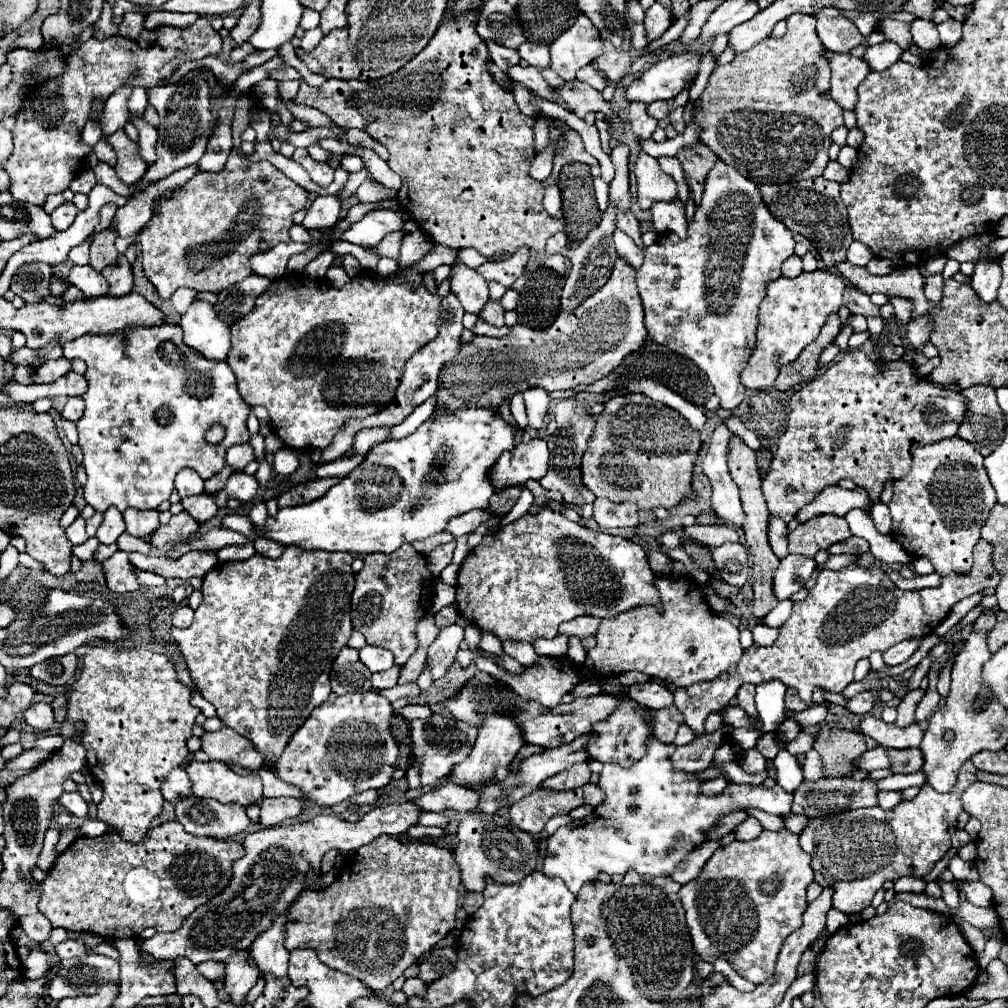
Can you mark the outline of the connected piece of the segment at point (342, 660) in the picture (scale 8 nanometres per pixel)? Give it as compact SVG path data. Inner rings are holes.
M342 648L338 658L332 664L332 692L342 696L348 692L366 692L370 690L370 672L358 658L358 650Z

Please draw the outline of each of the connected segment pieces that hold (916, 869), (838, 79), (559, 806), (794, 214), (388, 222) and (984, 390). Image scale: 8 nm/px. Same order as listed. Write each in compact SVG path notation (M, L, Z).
M968 760L962 764L954 788L946 794L922 786L914 800L902 800L892 810L874 806L812 818L800 834L800 846L812 856L812 868L822 872L836 890L836 898L832 896L834 908L844 914L860 914L872 904L874 892L886 880L896 882L904 876L926 876L950 850L950 838L958 830L958 816L962 812L960 796L964 788L976 782L976 774L976 766Z
M826 52L826 56L828 56L830 68L832 68L832 88L830 88L832 98L844 110L854 110L856 100L858 100L856 90L868 76L868 64L860 58L846 56L846 54Z
M534 790L530 796L512 804L510 820L524 832L540 832L548 818L568 814L572 808L582 806L582 790L572 792L542 792Z
M824 178L786 182L786 184L766 184L760 186L762 202L770 208L772 216L778 218L788 230L800 232L804 238L814 240L818 254L830 268L836 262L844 262L846 248L852 244L852 232L848 224L846 208L840 200L840 184L828 182Z
M380 210L380 212L370 212L360 222L352 224L342 234L342 238L368 248L368 246L376 246L386 234L396 232L402 226L404 226L404 220L398 210Z
M972 386L960 394L968 400L968 412L958 436L976 446L982 456L988 456L1004 438L1006 414L998 406L992 386Z

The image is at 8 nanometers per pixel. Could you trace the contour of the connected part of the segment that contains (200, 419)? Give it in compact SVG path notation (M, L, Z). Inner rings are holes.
M162 324L152 328L128 328L118 334L88 334L70 344L64 344L66 358L82 358L86 362L88 390L84 394L86 410L76 422L80 434L80 448L84 452L84 466L88 474L86 502L96 512L106 512L115 506L124 512L126 508L150 510L170 498L174 476L180 468L190 466L204 480L212 478L224 468L226 450L234 444L246 444L250 404L240 396L236 388L236 376L226 362L208 360L198 350L188 348L182 342L180 326ZM214 424L224 426L226 436L218 444L204 440L206 430Z

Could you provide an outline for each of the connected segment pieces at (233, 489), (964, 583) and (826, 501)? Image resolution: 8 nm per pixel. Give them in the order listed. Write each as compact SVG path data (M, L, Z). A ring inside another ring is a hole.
M236 472L236 474L232 474L232 476L228 478L226 488L224 488L222 492L218 492L214 498L216 498L216 502L218 502L220 506L224 506L224 500L226 500L228 496L238 498L242 504L250 504L250 502L256 498L258 488L260 488L260 484L258 484L258 478L256 478L256 476L246 474L246 472Z
M976 548L974 566L968 576L944 576L938 588L920 592L902 592L894 588L888 574L878 566L846 566L838 572L824 568L808 598L794 602L792 614L780 626L780 634L772 646L752 646L744 652L736 672L724 672L714 682L676 688L674 706L684 714L684 722L698 736L704 734L706 716L726 708L742 684L764 684L776 678L782 684L796 688L800 698L811 707L814 688L822 686L830 692L842 692L852 682L852 672L860 658L868 658L872 652L884 654L906 638L932 634L958 600L996 584L998 574L992 564L976 562Z
M828 486L820 492L820 496L804 506L798 514L796 520L798 522L806 522L818 514L840 514L844 516L848 510L852 508L862 508L862 510L870 510L874 506L872 498L862 490L862 488L854 488L854 490L844 490L840 486Z

